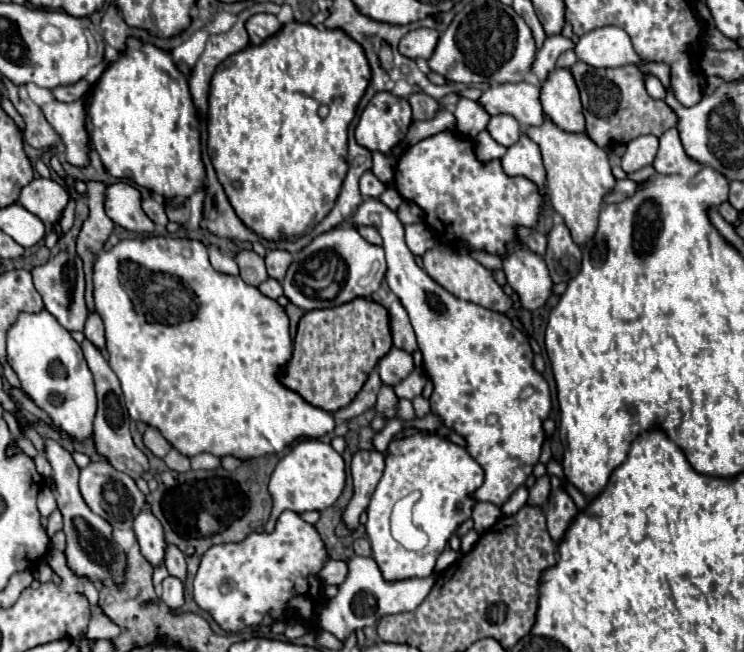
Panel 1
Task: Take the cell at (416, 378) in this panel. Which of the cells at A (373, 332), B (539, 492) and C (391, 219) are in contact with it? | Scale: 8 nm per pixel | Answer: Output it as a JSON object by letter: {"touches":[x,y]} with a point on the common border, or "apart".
{"A":"apart","B":"apart","C":{"touches":[424,372]}}

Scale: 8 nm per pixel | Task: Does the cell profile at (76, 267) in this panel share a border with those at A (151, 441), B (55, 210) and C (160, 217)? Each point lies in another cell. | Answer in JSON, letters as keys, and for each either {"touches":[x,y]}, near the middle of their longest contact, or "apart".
{"A":"apart","B":"apart","C":"apart"}

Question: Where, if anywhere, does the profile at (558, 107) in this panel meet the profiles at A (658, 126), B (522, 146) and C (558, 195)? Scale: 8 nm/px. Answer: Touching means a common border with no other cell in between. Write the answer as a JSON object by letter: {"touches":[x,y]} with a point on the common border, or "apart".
{"A":{"touches":[580,97]},"B":"apart","C":{"touches":[562,128]}}

